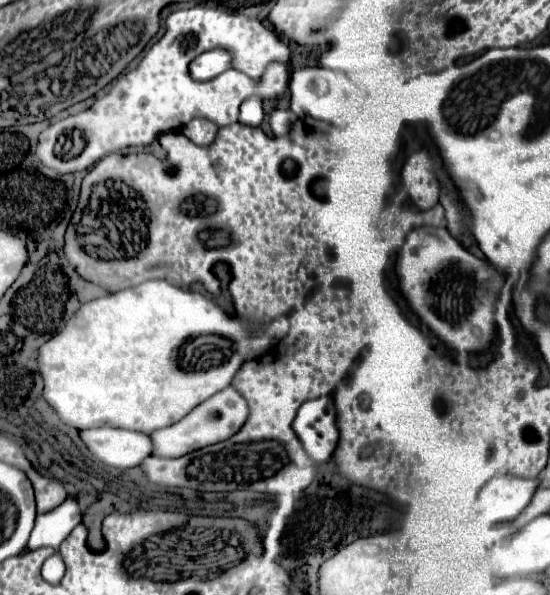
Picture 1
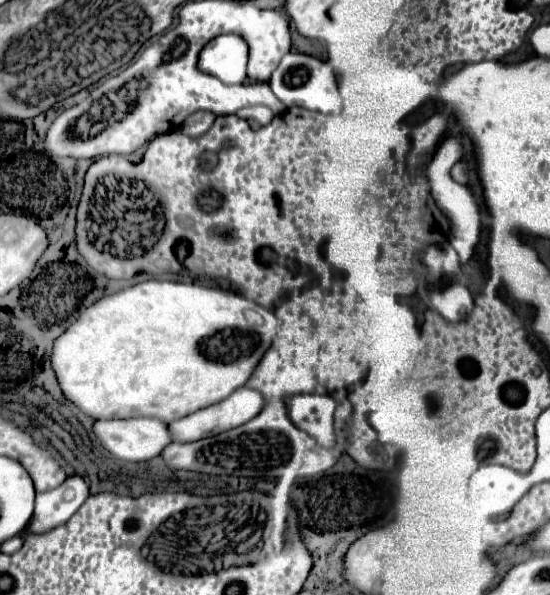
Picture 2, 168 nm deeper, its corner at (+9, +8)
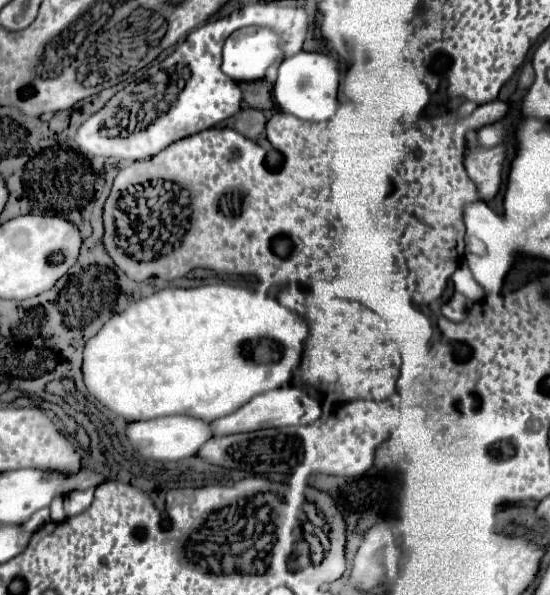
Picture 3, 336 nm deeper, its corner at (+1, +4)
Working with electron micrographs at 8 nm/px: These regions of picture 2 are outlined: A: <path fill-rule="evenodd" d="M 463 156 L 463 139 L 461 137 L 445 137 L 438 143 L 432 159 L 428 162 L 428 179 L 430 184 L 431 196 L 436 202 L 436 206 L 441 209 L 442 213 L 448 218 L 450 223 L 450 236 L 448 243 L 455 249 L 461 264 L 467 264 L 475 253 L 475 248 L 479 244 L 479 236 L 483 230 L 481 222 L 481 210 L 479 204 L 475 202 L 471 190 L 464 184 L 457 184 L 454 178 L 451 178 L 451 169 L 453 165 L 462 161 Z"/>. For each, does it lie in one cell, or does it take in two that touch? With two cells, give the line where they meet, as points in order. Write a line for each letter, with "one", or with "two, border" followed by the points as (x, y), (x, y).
A: one

